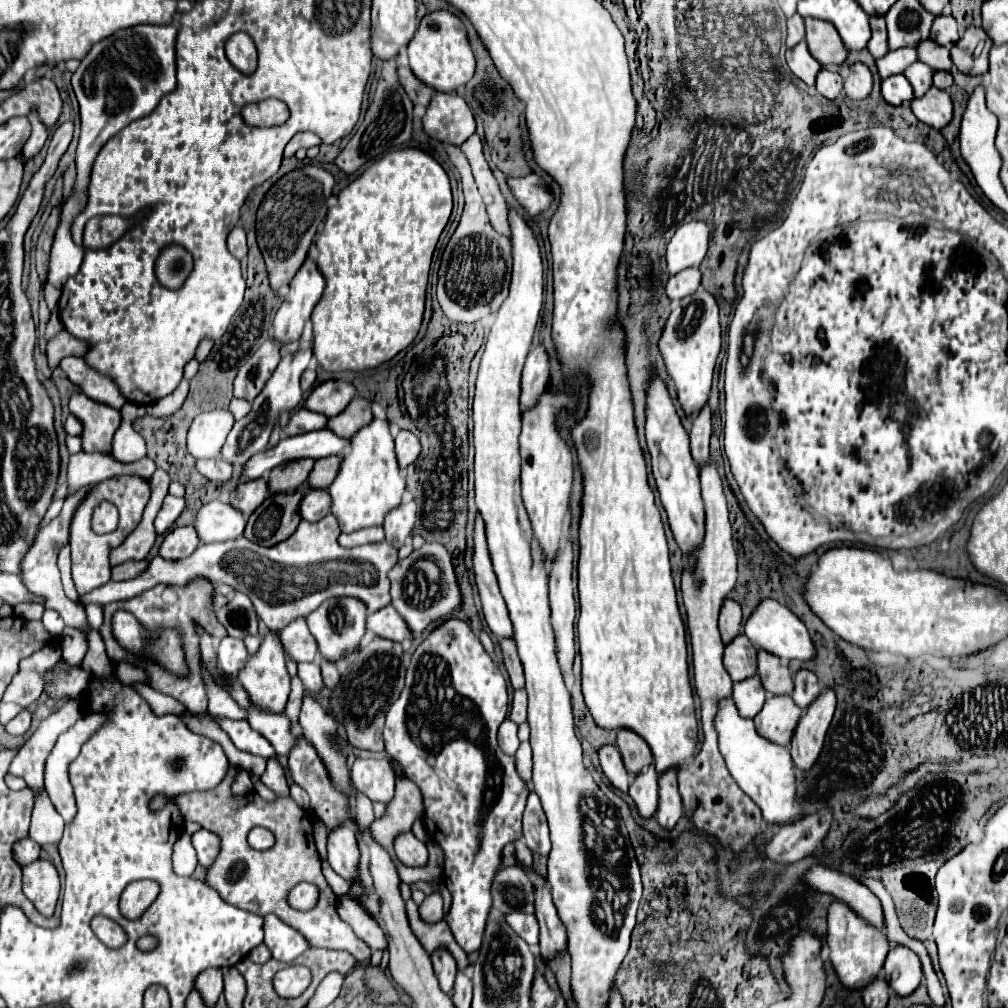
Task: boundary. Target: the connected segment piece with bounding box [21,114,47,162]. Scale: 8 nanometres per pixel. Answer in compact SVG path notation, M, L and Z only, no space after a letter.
M31 114L29 120L33 124L33 132L31 132L31 136L29 136L29 140L27 140L27 144L23 146L23 152L21 152L21 158L25 162L31 160L33 156L37 156L41 152L41 148L45 146L45 140L47 140L47 128L39 122L39 118L35 114Z

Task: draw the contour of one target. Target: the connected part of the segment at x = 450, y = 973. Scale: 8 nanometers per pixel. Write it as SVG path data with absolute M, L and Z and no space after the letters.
M439 948L435 954L431 954L431 960L433 960L435 976L439 980L441 990L445 994L449 994L453 990L453 982L455 982L455 974L457 974L455 958L445 948Z

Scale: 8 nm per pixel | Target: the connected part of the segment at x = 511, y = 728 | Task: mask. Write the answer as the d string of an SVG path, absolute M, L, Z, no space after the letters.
M509 718L503 720L501 728L499 728L499 746L503 748L503 752L507 754L515 754L519 748L519 738L517 738L517 724Z

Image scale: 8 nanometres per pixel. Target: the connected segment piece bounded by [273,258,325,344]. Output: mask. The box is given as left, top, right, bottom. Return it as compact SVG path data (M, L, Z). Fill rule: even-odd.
M307 258L291 280L291 288L275 316L273 338L279 344L299 340L305 322L309 320L315 304L319 302L325 288L325 278L319 272L315 260Z

